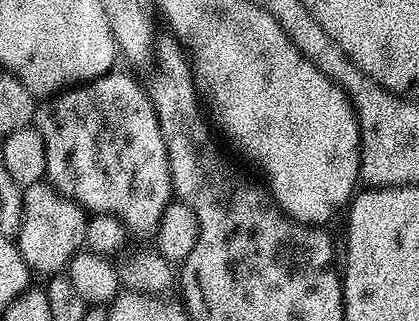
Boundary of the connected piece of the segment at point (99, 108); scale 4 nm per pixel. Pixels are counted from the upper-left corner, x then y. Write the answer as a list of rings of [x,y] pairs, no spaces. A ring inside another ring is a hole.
[[[110,71],[84,85],[75,85],[38,104],[33,125],[43,135],[43,151],[47,151],[45,176],[57,192],[78,201],[90,214],[115,215],[130,234],[152,238],[159,227],[159,219],[175,194],[163,143],[159,119],[151,103],[146,86],[140,85],[125,73]]]

